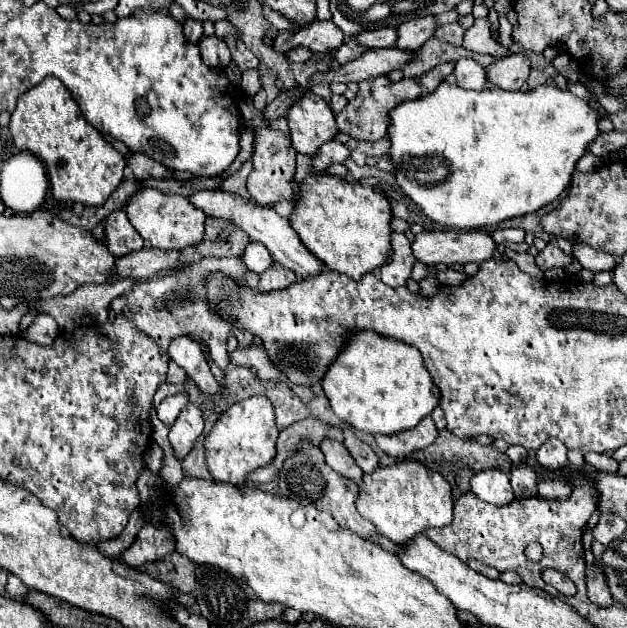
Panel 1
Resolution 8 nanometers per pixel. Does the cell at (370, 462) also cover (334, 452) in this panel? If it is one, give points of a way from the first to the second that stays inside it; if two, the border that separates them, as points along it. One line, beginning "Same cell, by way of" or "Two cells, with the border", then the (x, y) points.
Two cells, with the border (342, 442), (353, 456), (353, 459), (355, 459), (355, 463), (359, 465), (364, 473)

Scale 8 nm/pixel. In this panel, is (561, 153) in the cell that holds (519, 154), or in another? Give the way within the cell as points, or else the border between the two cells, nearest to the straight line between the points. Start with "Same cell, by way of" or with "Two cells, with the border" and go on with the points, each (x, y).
Same cell, by way of (542, 159)

